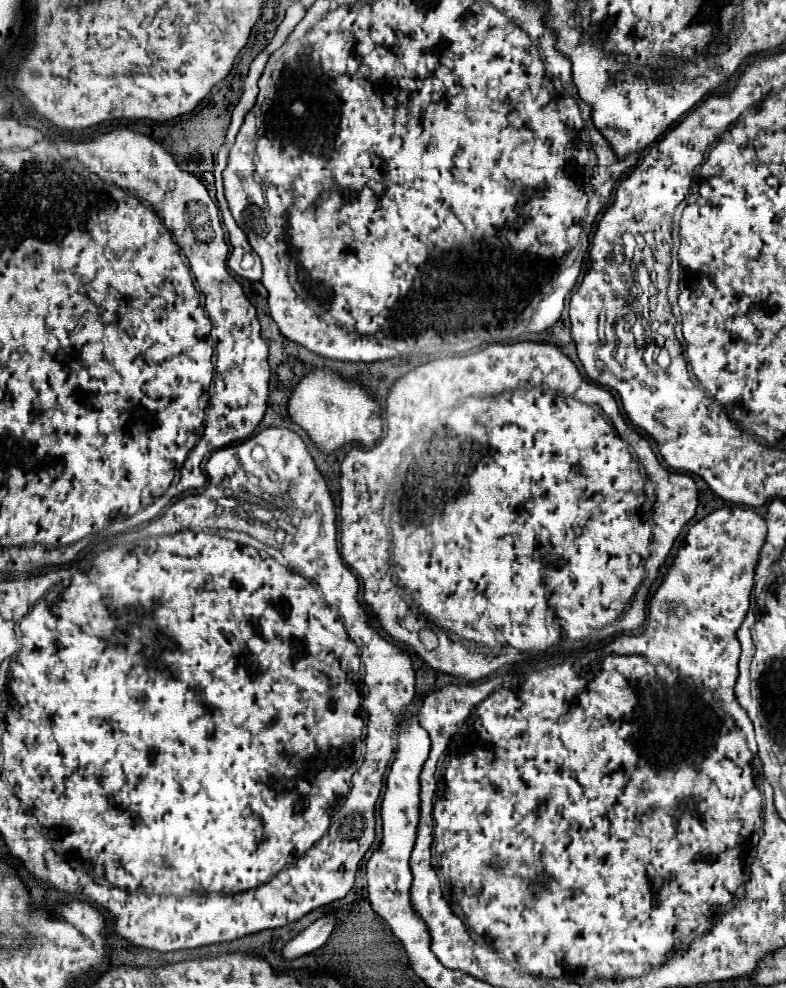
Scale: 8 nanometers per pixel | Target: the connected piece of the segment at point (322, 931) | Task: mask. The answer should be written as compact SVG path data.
M325 914L323 918L313 922L309 928L305 928L297 938L293 938L283 948L283 956L291 960L291 958L299 958L303 954L309 954L309 952L321 948L327 942L327 938L331 936L335 924L337 924L337 916L335 914Z

